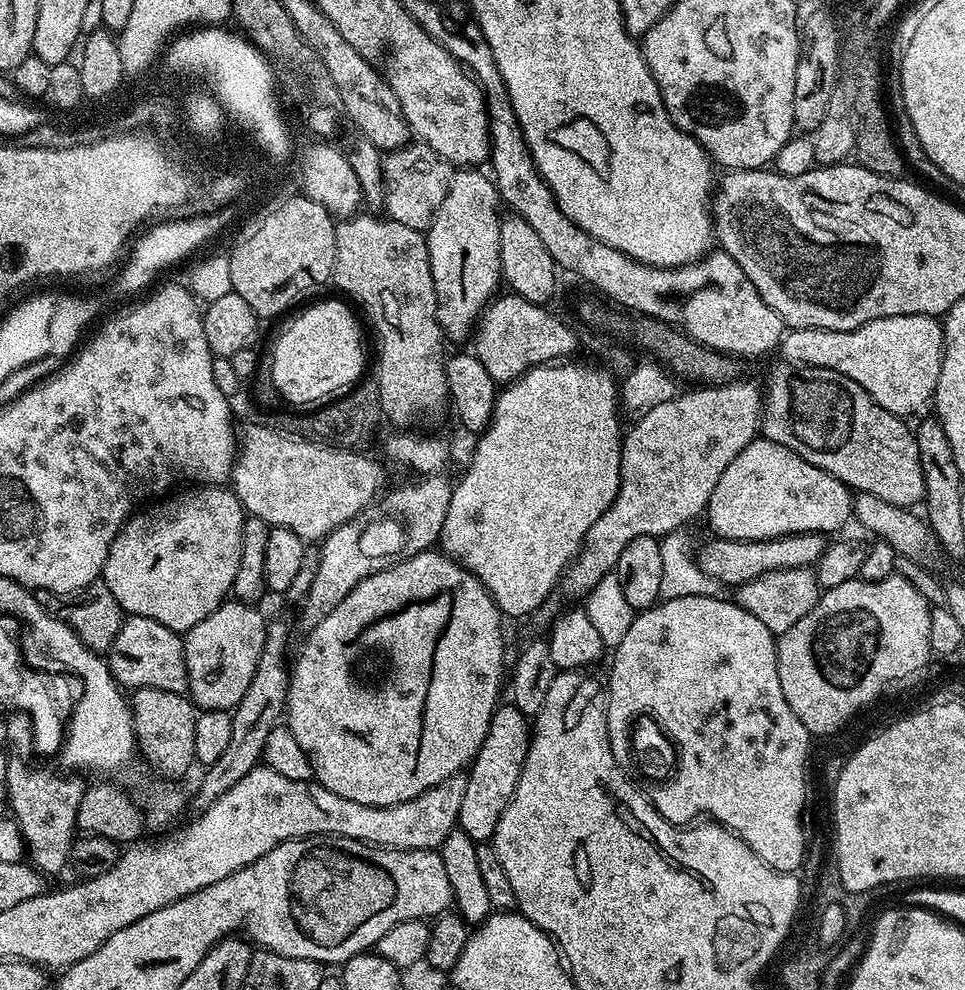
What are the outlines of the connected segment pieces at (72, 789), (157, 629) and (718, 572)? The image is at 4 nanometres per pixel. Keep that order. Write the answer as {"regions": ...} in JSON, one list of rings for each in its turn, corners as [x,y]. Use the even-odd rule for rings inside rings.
{"regions":[[[[24,768],[20,772],[20,780],[9,779],[6,787],[6,804],[12,807],[11,815],[20,828],[20,837],[24,840],[31,866],[41,874],[62,871],[68,864],[68,851],[72,848],[76,815],[86,789],[85,782],[71,780],[68,776],[55,776],[52,772],[40,772],[32,780],[31,770]]],[[[125,615],[118,638],[114,638],[106,659],[112,677],[121,689],[157,688],[177,694],[187,693],[188,675],[181,633],[170,631],[162,626],[162,622],[154,622],[154,618]]],[[[803,532],[797,536],[781,536],[778,540],[721,540],[711,538],[704,545],[699,545],[695,553],[696,564],[702,572],[715,580],[717,585],[732,584],[739,586],[758,578],[764,572],[775,568],[794,568],[815,565],[826,547],[826,540],[821,533]]]]}

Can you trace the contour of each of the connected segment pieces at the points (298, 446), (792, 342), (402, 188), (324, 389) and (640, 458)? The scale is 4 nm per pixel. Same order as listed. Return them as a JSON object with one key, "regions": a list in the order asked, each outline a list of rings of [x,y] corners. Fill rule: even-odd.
{"regions":[[[[248,422],[238,436],[230,487],[248,516],[257,516],[278,528],[289,528],[305,542],[320,542],[338,526],[354,519],[385,491],[384,468],[377,460],[371,455],[367,460],[360,460],[360,457],[329,452],[328,449],[316,448],[315,444],[303,444],[298,439],[255,428],[252,422]]],[[[910,314],[909,316],[887,316],[866,322],[854,330],[826,330],[825,328],[794,328],[778,345],[778,352],[787,361],[808,364],[811,368],[832,368],[838,374],[858,382],[878,406],[890,410],[890,414],[908,418],[936,394],[936,383],[944,357],[944,325],[935,316]]],[[[409,142],[401,148],[391,149],[384,156],[383,211],[387,219],[424,232],[432,225],[438,206],[442,206],[442,198],[446,198],[450,190],[453,175],[453,165],[443,160],[429,144]]],[[[317,299],[300,310],[305,312],[297,311],[291,317],[292,325],[277,338],[272,348],[272,381],[281,401],[324,402],[341,390],[351,389],[365,375],[364,340],[360,337],[360,324],[355,314],[343,304],[343,299],[324,299]]],[[[733,379],[731,382],[721,382],[711,386],[696,386],[693,392],[684,391],[678,394],[672,400],[662,402],[658,406],[654,406],[649,412],[643,413],[639,417],[640,420],[632,429],[625,431],[622,436],[620,446],[620,489],[614,498],[614,502],[606,510],[606,514],[602,514],[602,518],[598,518],[598,522],[594,522],[594,526],[590,526],[590,530],[586,534],[583,544],[580,546],[579,553],[575,560],[564,569],[564,574],[560,578],[558,585],[559,591],[565,592],[568,596],[587,597],[590,590],[594,588],[600,579],[609,575],[615,569],[618,562],[618,554],[622,554],[622,550],[630,543],[634,542],[634,538],[642,538],[643,536],[654,536],[663,538],[672,532],[679,532],[691,522],[695,516],[703,517],[705,515],[708,503],[710,502],[710,494],[714,494],[714,486],[718,486],[718,478],[722,478],[722,470],[726,470],[726,466],[730,466],[730,462],[734,462],[734,458],[738,458],[738,454],[742,454],[742,450],[746,448],[749,442],[757,439],[758,433],[762,428],[762,413],[764,411],[764,396],[762,388],[755,384],[752,380]]]]}

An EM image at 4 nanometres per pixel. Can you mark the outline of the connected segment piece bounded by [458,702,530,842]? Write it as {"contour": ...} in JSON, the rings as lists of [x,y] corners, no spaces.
{"contour":[[[511,702],[501,703],[490,718],[490,730],[467,773],[466,794],[462,798],[458,828],[470,839],[488,842],[495,837],[498,822],[518,786],[518,778],[524,769],[529,743],[529,717],[522,715]]]}

